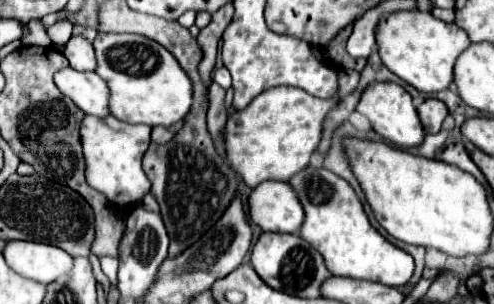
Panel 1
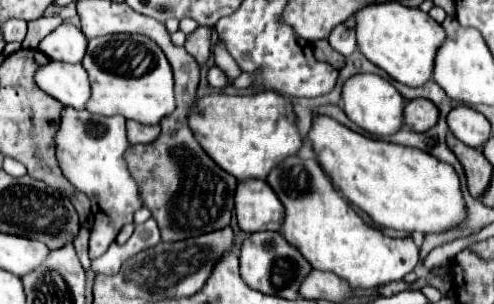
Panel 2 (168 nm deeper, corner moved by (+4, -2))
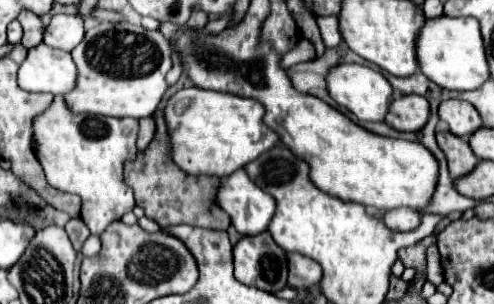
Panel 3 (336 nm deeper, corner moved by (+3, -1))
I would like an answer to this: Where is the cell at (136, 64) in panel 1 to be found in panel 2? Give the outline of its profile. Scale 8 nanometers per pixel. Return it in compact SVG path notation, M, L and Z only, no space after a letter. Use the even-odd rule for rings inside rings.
M103 35L89 41L87 55L83 59L83 67L89 73L91 79L91 99L87 103L87 109L91 113L99 115L123 115L125 119L133 119L145 125L159 125L163 117L171 115L175 111L175 95L173 95L173 73L171 65L165 59L159 45L155 45L145 35Z

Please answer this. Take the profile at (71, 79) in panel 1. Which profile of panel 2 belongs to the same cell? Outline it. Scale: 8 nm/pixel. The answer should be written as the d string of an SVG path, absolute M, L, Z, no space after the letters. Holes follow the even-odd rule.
M51 61L49 65L37 71L35 81L47 95L79 111L87 107L87 99L91 97L89 75L81 63L71 65L71 63Z

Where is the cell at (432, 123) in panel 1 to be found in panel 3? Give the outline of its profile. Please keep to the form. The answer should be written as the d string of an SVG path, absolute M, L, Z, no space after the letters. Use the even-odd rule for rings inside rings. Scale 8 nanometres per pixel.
M398 96L384 118L388 126L400 132L420 132L428 120L428 100L420 96Z

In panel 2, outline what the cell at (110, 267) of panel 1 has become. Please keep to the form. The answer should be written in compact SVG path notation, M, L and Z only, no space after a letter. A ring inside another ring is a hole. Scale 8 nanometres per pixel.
M67 107L67 109L63 109L61 129L59 129L59 135L55 137L55 145L59 151L59 167L63 167L63 175L67 175L67 179L79 191L83 191L93 203L91 209L93 209L95 221L93 221L93 233L91 233L91 241L89 241L89 257L103 255L103 251L107 251L107 247L115 241L121 227L127 223L133 223L133 213L143 207L139 185L131 177L131 173L127 169L127 161L125 161L125 151L131 147L131 143L127 139L125 123L127 121L121 115L103 117L103 115L95 115L89 111L75 111L75 109Z

